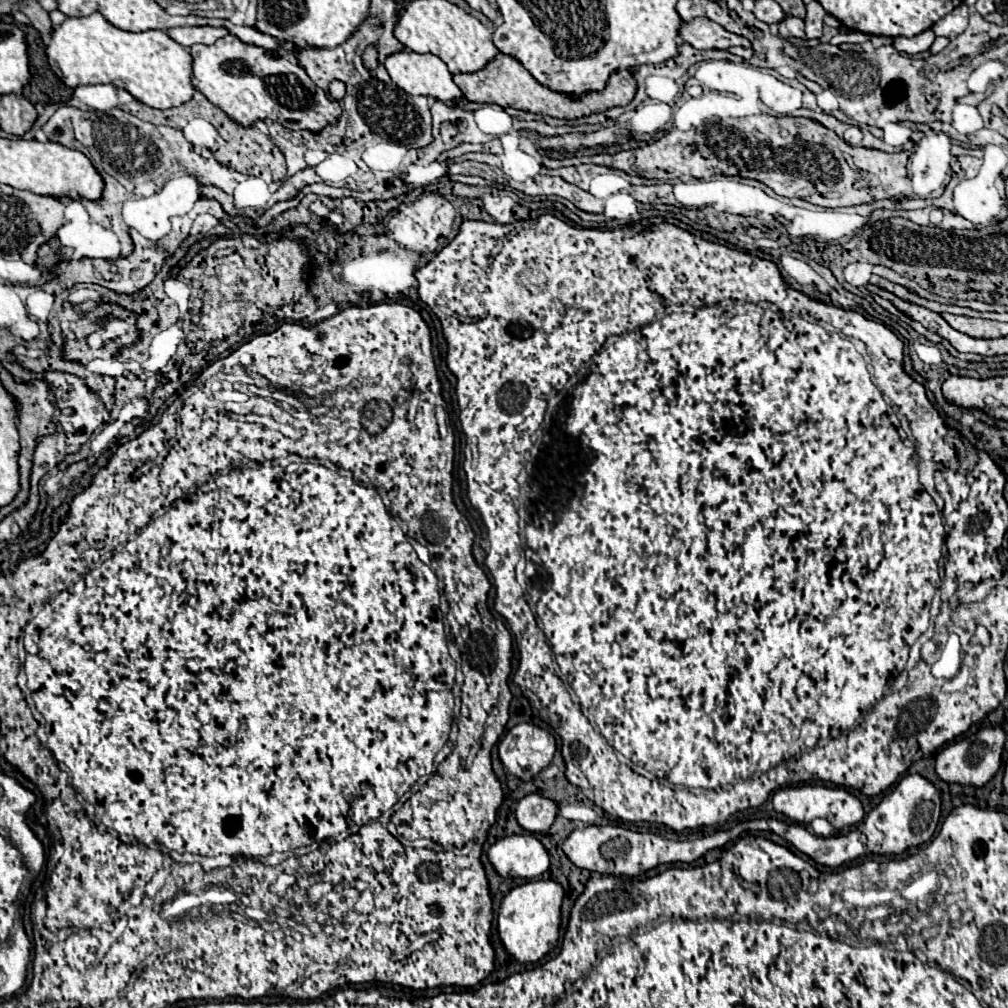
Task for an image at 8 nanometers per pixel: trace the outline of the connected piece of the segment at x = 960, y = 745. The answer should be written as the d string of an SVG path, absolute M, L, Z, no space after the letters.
M1000 726L994 728L982 728L980 732L950 742L938 756L936 756L936 774L944 782L958 782L958 784L970 784L970 786L984 786L1002 766L1002 750L1006 744L1006 734Z

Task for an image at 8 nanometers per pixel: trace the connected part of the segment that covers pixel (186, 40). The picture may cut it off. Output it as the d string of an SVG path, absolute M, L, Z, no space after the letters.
M184 26L184 28L170 28L170 38L182 46L194 44L214 44L218 38L226 36L228 30L222 26Z

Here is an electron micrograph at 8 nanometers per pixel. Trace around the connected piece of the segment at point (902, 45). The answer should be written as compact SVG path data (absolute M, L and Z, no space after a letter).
M926 30L926 32L918 34L918 36L912 36L912 38L896 36L896 38L892 38L892 42L894 42L896 50L900 50L900 52L906 52L906 54L918 54L918 52L928 50L928 48L932 46L934 38L936 38L934 32L932 32L932 30Z

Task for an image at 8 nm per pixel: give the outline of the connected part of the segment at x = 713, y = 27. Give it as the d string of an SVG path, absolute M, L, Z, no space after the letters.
M694 18L680 26L680 40L698 48L698 50L726 50L728 46L750 46L746 38L726 32L720 24L708 18Z

